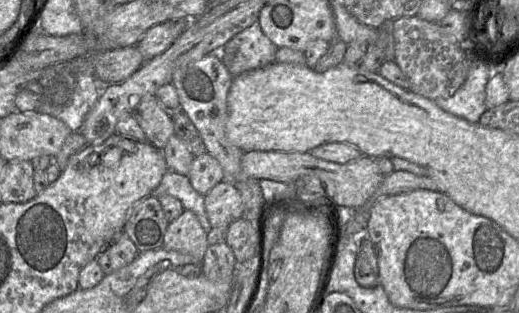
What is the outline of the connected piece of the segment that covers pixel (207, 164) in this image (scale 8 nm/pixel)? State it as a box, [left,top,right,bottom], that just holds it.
[187,152,225,196]

